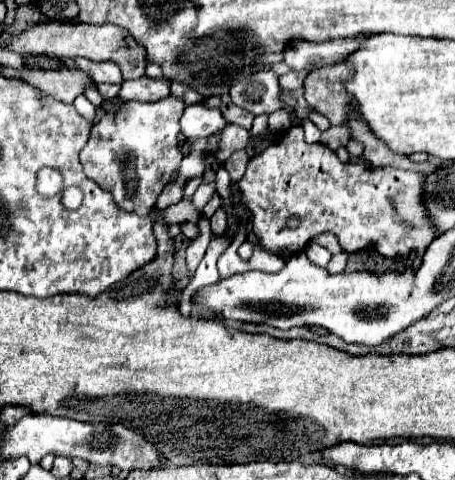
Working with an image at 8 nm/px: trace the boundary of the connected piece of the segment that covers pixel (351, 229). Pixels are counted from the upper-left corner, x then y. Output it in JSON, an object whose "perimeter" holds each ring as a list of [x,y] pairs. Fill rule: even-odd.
{"perimeter":[[[293,126],[283,140],[251,158],[237,188],[253,214],[259,244],[273,254],[279,248],[299,252],[315,234],[333,232],[347,254],[375,248],[387,258],[409,258],[415,252],[417,258],[411,268],[417,270],[429,242],[437,236],[425,210],[423,172],[343,164],[325,144],[307,144],[301,126]],[[289,218],[299,218],[301,226],[287,228]]]}

